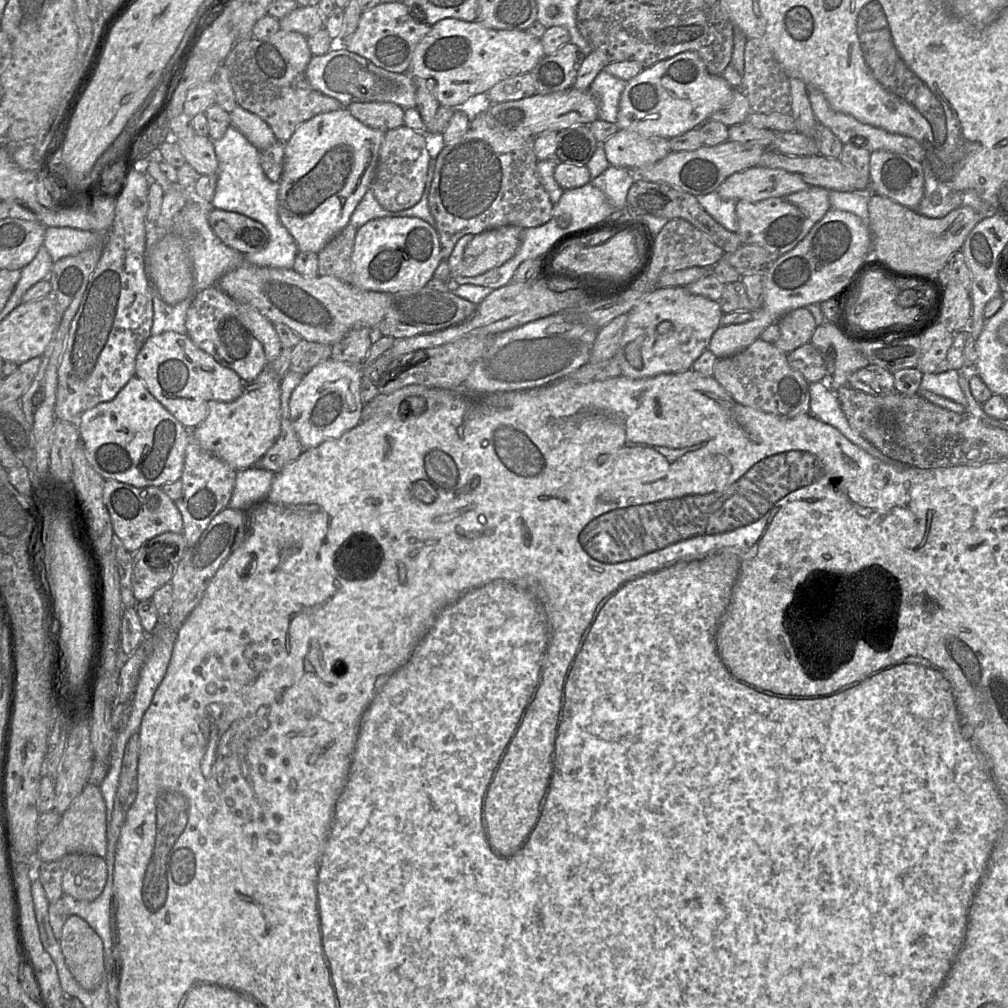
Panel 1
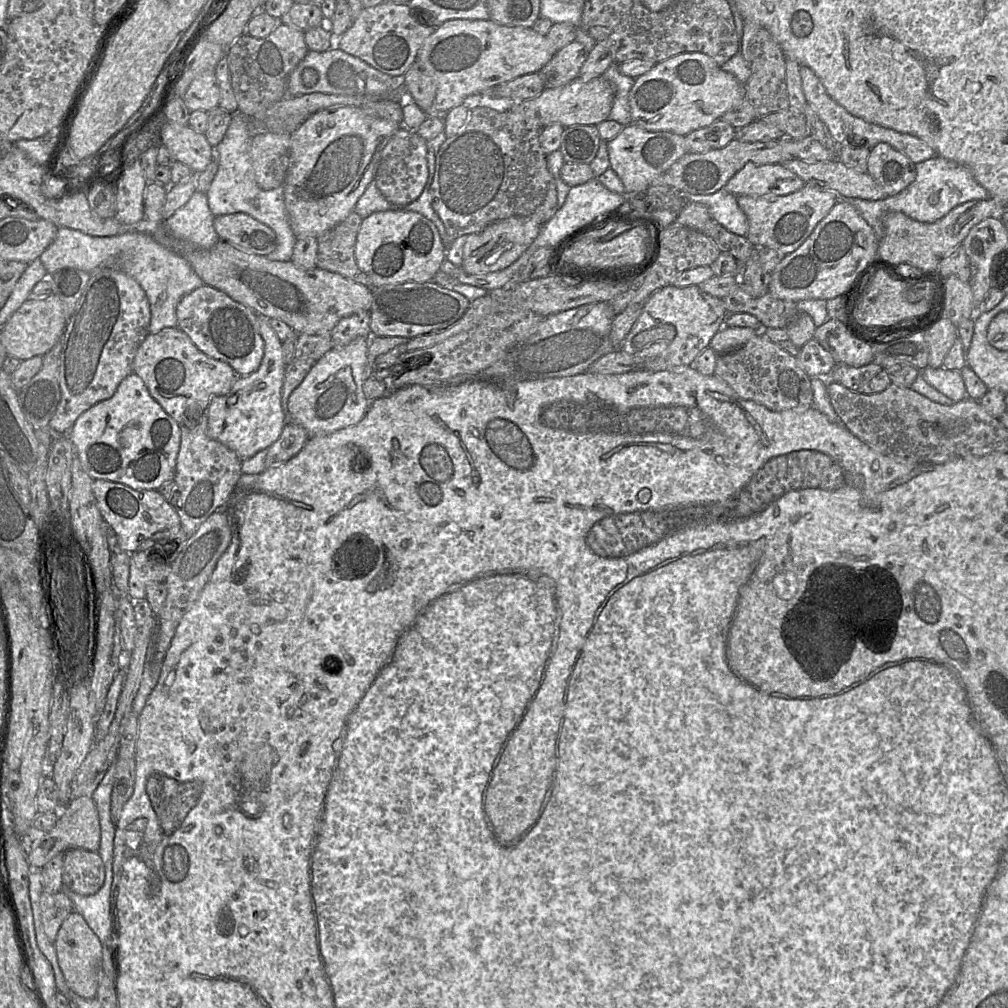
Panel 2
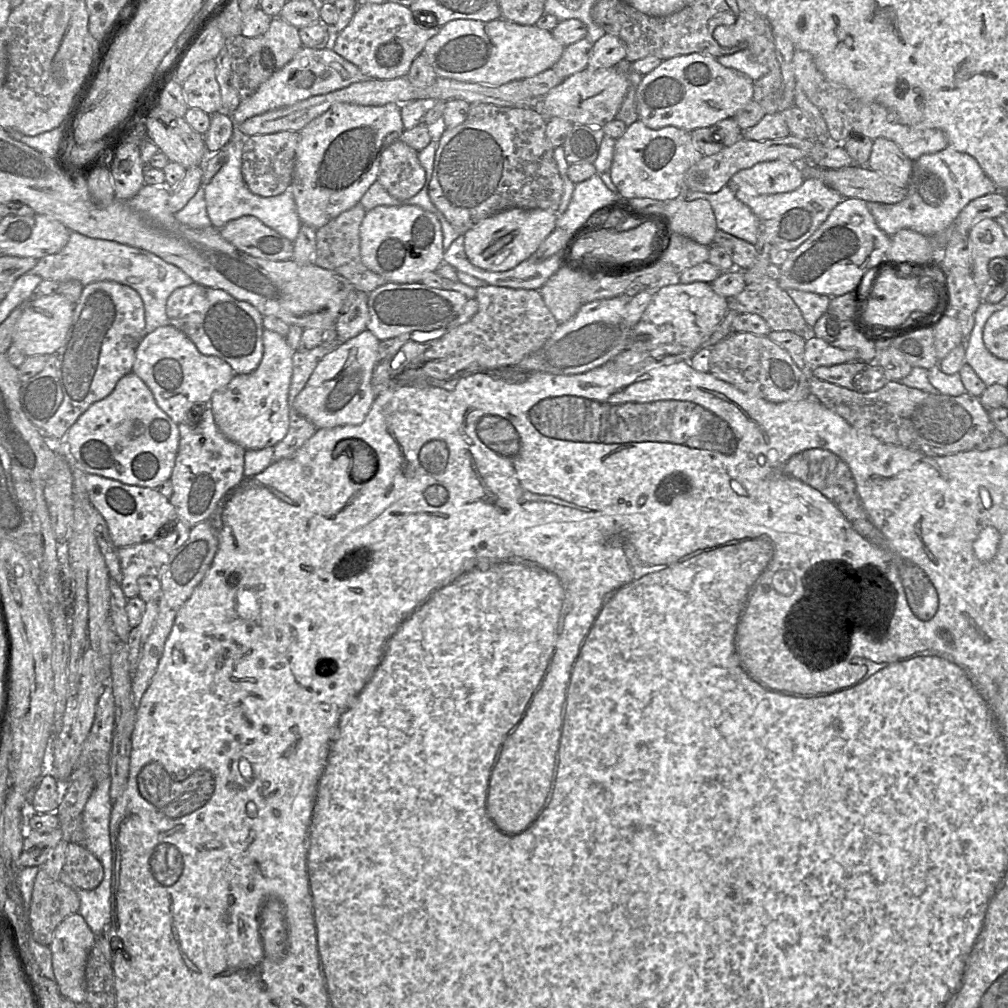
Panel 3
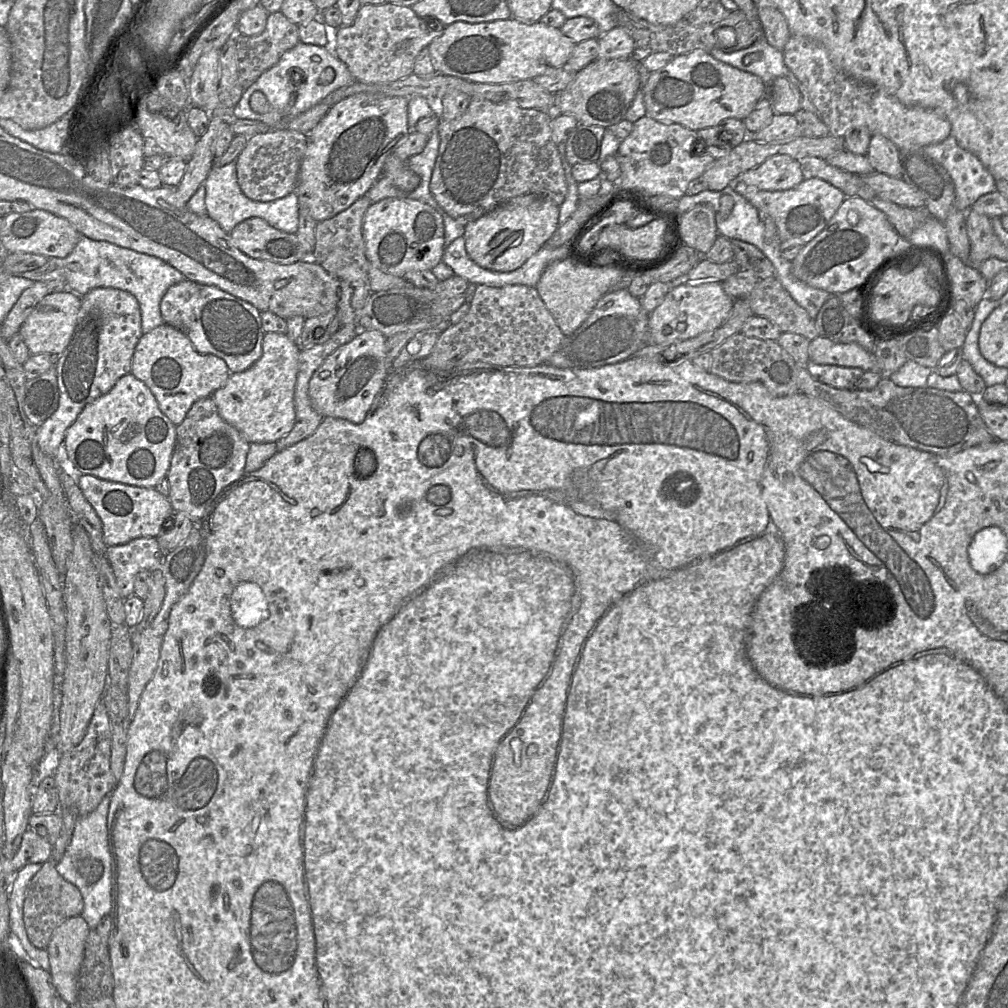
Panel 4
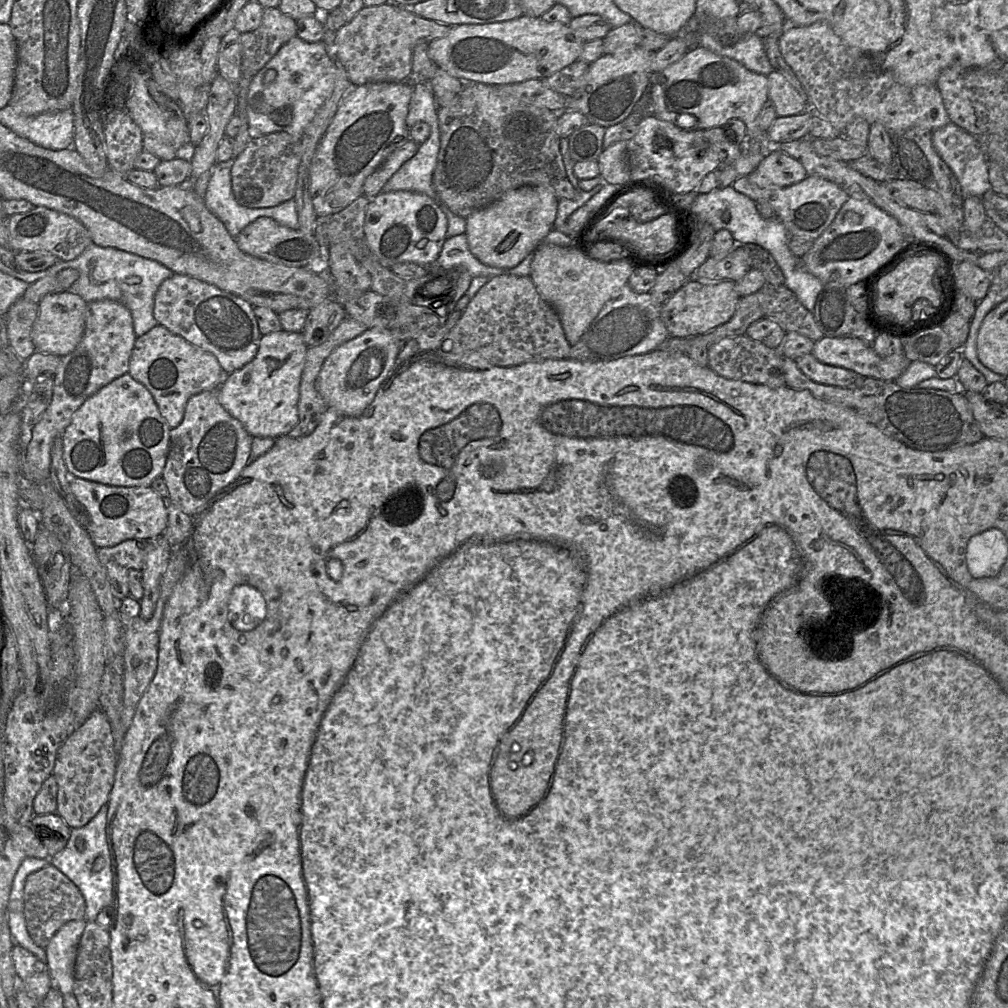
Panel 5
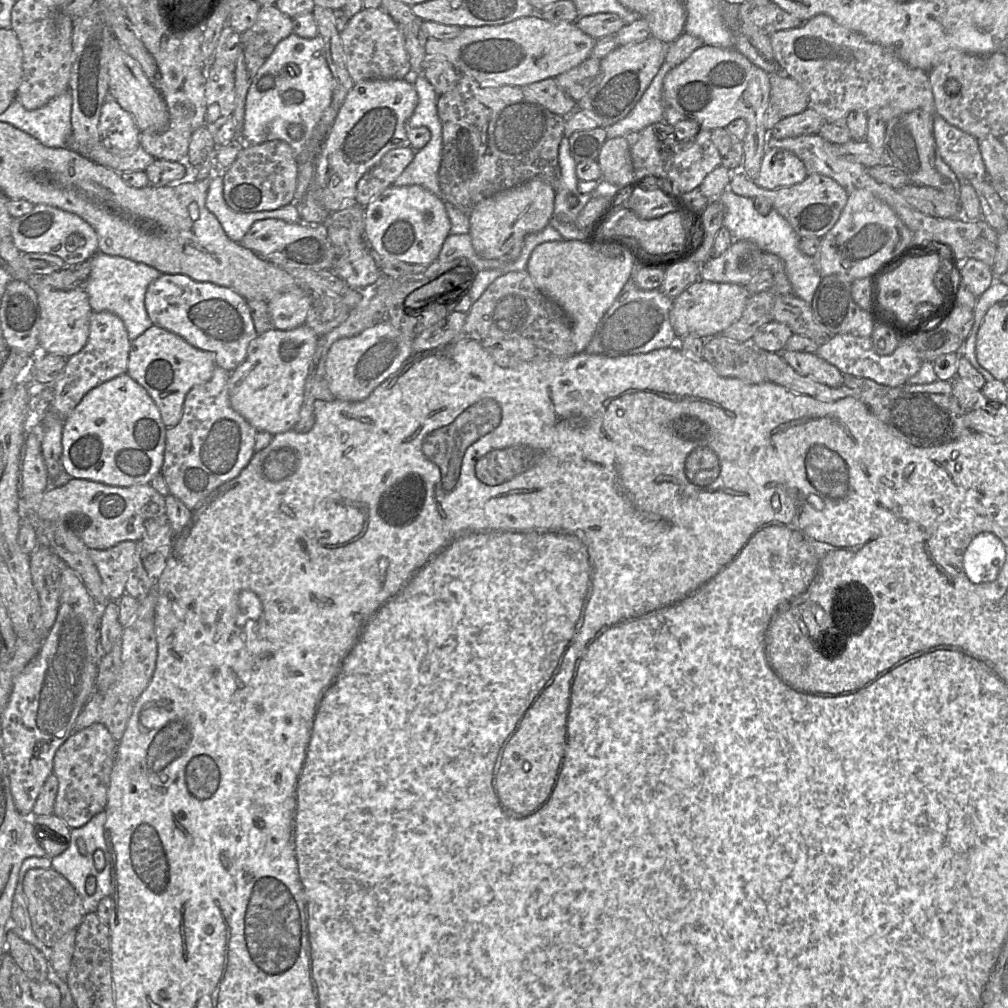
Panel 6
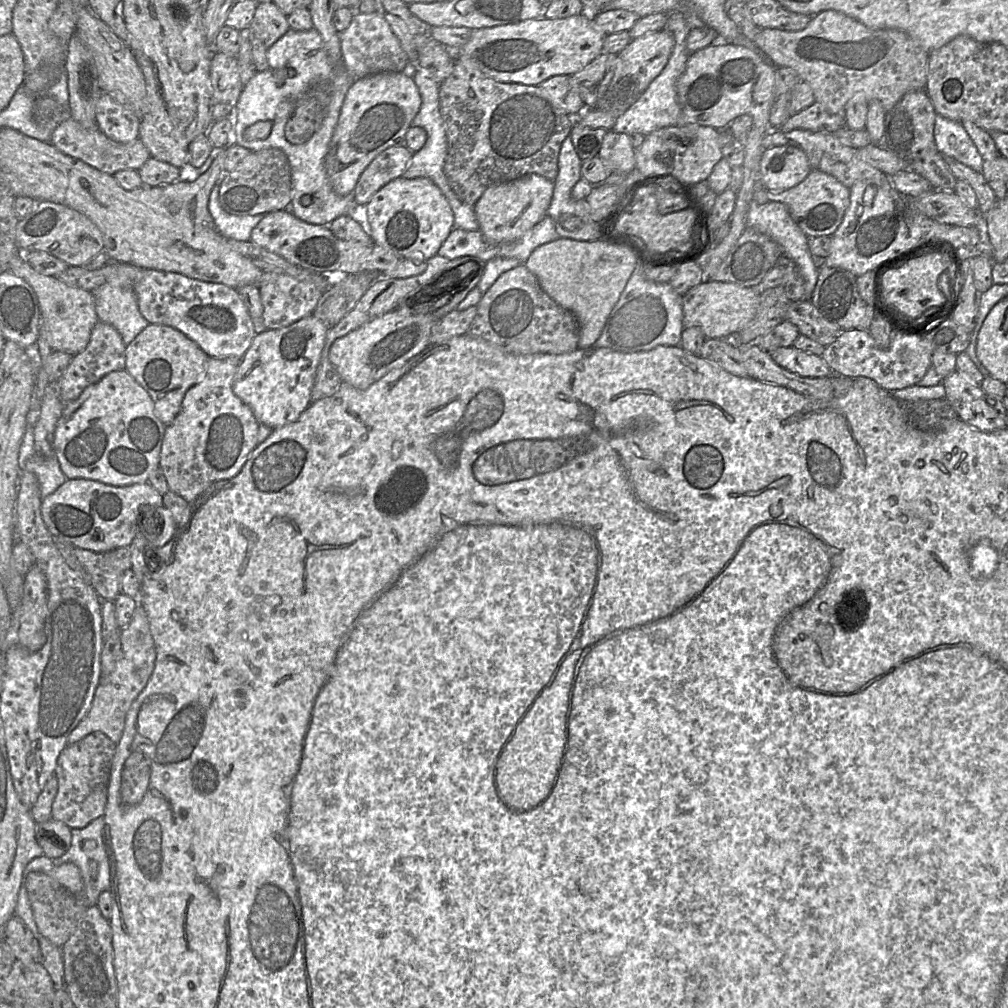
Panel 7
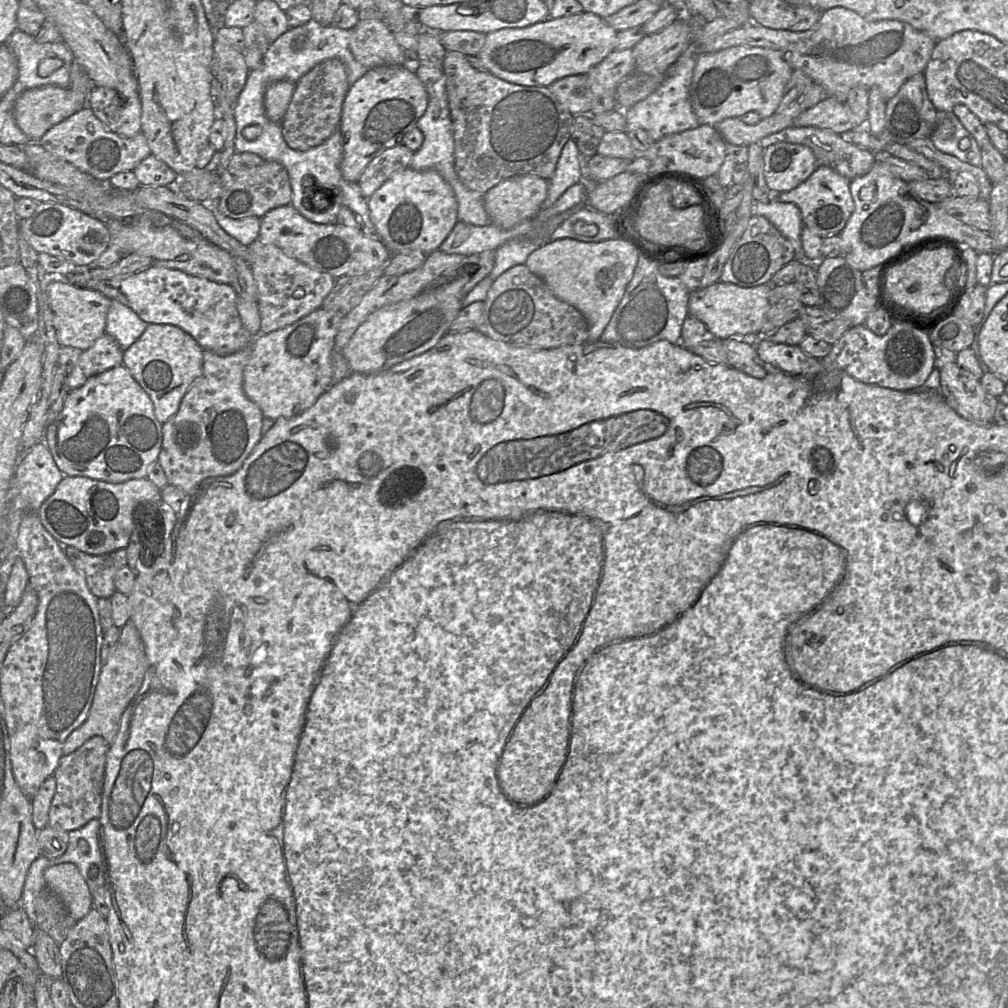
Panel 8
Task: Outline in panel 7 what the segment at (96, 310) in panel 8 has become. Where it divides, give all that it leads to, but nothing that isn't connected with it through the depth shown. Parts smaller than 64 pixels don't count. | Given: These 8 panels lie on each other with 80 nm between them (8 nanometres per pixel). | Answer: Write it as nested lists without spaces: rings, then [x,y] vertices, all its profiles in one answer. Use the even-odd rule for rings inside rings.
[[[21,251],[12,257],[5,269],[24,279],[34,289],[41,310],[41,333],[51,348],[72,355],[83,351],[89,343],[94,326],[99,321],[93,292],[69,286],[56,276],[45,276],[36,272]]]

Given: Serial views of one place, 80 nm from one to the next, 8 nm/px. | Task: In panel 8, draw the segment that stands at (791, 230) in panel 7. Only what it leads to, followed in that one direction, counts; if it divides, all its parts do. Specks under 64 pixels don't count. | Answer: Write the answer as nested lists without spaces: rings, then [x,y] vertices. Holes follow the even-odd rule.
[[[773,194],[773,199],[767,203],[754,202],[753,215],[765,217],[783,236],[789,239],[795,248],[795,259],[801,263],[817,270],[821,260],[826,258],[822,256],[819,260],[809,260],[805,257],[801,242],[802,215],[800,209],[794,203],[780,202],[775,198],[775,194]]]

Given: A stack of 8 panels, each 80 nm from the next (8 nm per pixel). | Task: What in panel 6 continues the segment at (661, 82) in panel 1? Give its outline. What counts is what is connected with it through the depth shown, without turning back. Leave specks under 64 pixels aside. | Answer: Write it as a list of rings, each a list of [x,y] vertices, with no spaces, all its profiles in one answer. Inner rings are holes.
[[[703,44],[701,47],[697,48],[686,60],[674,66],[666,74],[664,78],[664,83],[663,83],[664,121],[672,125],[675,128],[675,135],[680,140],[683,140],[684,138],[694,137],[698,133],[699,129],[706,129],[706,130],[712,131],[717,128],[726,128],[733,120],[736,120],[738,118],[745,119],[747,122],[748,128],[747,128],[747,133],[745,135],[745,138],[742,141],[743,148],[744,148],[744,160],[743,160],[743,165],[741,167],[741,171],[747,177],[755,181],[760,172],[762,159],[767,150],[767,138],[770,135],[770,131],[768,131],[765,126],[765,113],[770,104],[770,90],[771,90],[770,77],[768,73],[766,73],[761,68],[752,64],[750,60],[747,57],[745,57],[743,54],[741,54],[738,50],[736,50],[735,48],[721,48],[721,47],[716,47],[713,45]],[[683,128],[686,128],[687,131],[682,134],[680,129],[683,129]]]

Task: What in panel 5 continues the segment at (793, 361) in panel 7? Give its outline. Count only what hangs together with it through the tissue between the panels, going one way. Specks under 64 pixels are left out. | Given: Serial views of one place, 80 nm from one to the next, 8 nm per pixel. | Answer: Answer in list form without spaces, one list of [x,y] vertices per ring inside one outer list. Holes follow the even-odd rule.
[[[806,354],[795,359],[799,369],[811,380],[837,387],[859,387],[866,377],[843,367],[824,364],[813,354]]]

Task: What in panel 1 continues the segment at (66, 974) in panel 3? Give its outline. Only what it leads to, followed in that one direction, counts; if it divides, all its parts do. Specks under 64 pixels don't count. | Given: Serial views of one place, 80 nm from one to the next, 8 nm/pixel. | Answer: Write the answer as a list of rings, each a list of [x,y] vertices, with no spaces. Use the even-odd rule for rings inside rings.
[[[70,915],[62,927],[59,944],[65,963],[77,983],[92,991],[104,978],[102,939],[78,915]]]

